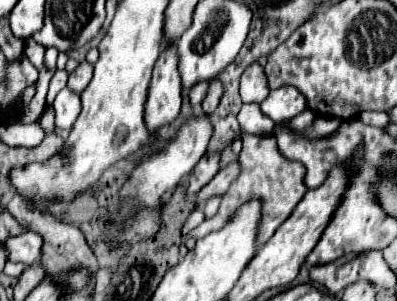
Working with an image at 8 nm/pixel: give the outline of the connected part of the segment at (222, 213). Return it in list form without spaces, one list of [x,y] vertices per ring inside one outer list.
[[[242,134],[242,142],[244,142],[244,148],[240,152],[242,174],[234,180],[230,190],[222,196],[222,204],[220,204],[218,214],[214,218],[204,220],[204,224],[194,228],[188,236],[202,238],[202,236],[210,234],[212,230],[220,230],[222,226],[226,226],[226,222],[230,222],[230,218],[236,214],[236,210],[242,204],[246,204],[250,200],[260,200],[262,202],[262,216],[258,222],[258,238],[256,240],[258,240],[258,246],[262,246],[276,232],[276,228],[292,214],[296,204],[308,192],[308,188],[304,184],[306,168],[300,162],[292,162],[288,158],[282,158],[282,152],[278,150],[276,138],[272,134],[268,134],[268,136]]]

